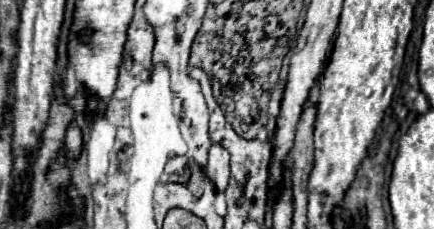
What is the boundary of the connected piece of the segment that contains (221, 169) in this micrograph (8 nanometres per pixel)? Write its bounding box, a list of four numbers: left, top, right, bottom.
[205,145,229,193]

